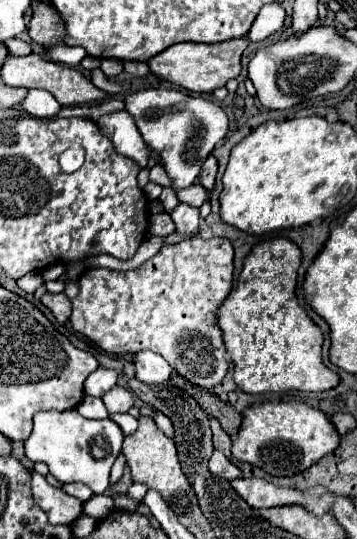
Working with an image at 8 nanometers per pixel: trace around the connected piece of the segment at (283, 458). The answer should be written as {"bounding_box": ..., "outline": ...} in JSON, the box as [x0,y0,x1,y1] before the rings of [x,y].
{"bounding_box":[231,403,339,477],"outline":[[[259,403],[245,409],[243,423],[231,451],[237,461],[251,463],[275,477],[283,477],[309,469],[321,457],[337,449],[337,445],[339,433],[325,413],[305,403]]]}

